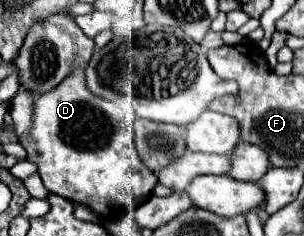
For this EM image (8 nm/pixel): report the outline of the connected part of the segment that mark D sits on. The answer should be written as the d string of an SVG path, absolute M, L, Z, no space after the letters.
M74 68L56 88L34 100L30 130L20 138L28 160L38 166L44 186L58 196L88 204L102 216L136 210L152 196L156 174L138 158L134 146L134 112L128 124L114 118L116 106L86 88L86 68Z

